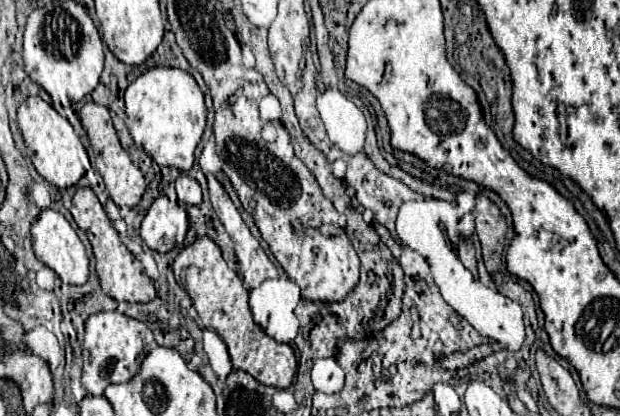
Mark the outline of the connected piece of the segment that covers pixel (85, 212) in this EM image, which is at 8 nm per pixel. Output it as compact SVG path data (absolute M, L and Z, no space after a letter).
M89 187L77 189L73 195L73 205L71 205L71 215L75 223L87 233L95 259L97 259L97 275L101 281L103 291L117 299L117 301L129 301L129 303L147 303L155 299L155 287L153 281L147 279L147 273L141 263L135 263L135 257L129 253L129 249L121 243L115 227L111 225L111 219L107 217L105 209L101 207L97 195Z

